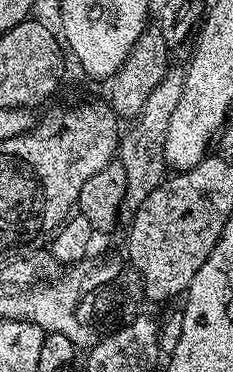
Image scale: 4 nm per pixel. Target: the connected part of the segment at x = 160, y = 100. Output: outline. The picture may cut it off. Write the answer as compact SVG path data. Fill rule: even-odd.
M168 74L146 100L143 110L131 123L132 128L121 135L118 147L118 160L126 171L126 196L123 200L123 207L120 209L120 217L130 220L137 212L137 208L146 200L146 196L160 186L166 176L168 168L165 160L166 132L168 131L170 118L174 109L181 99L181 88L183 77L176 74Z

